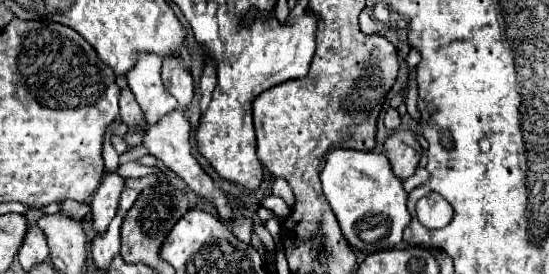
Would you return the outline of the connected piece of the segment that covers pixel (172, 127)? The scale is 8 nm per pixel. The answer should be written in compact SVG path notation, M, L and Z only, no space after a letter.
M173 110L173 112L169 112L169 114L165 114L165 118L161 118L157 124L149 126L149 130L147 130L145 138L143 138L143 146L145 146L145 140L147 140L147 146L145 146L145 148L147 148L157 160L161 160L171 172L175 172L177 176L181 176L181 178L185 180L185 184L187 184L201 200L211 202L223 222L229 222L229 224L231 224L231 222L235 220L235 216L233 216L233 208L229 206L229 198L227 198L227 194L225 194L221 188L215 186L215 182L203 172L203 168L199 166L199 162L191 156L191 140L189 140L189 136L191 136L191 126L189 126L187 112L183 112L183 110Z

